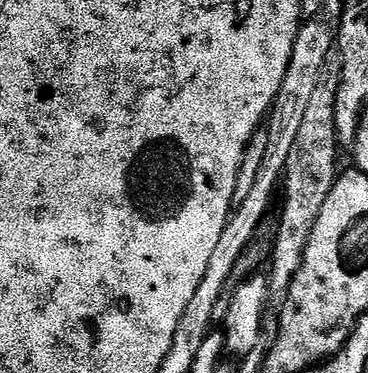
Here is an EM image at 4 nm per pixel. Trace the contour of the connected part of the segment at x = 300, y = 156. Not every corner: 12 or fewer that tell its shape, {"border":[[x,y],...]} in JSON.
{"border":[[328,57],[282,175],[267,275],[283,306],[334,188],[342,60]]}

